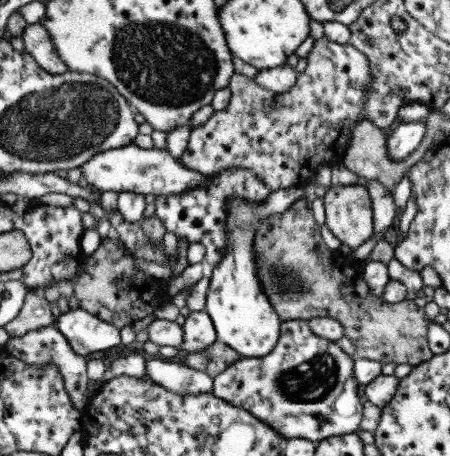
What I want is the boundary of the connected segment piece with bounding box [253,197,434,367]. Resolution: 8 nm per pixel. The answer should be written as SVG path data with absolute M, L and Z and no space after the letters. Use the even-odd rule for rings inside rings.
M300 197L290 209L284 213L276 213L266 217L266 221L258 224L258 232L254 233L253 257L258 278L262 284L262 292L269 298L278 316L286 320L330 316L338 319L344 326L344 338L352 340L356 346L355 357L382 362L382 364L410 364L416 366L433 357L427 339L431 320L422 307L413 300L404 299L400 303L385 302L383 297L374 297L364 279L364 269L360 264L352 264L339 251L330 250L320 234L320 225L316 223L311 207L306 205L306 197Z

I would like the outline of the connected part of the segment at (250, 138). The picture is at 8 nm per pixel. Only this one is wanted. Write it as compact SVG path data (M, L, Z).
M325 37L315 40L307 56L304 72L298 74L296 84L282 94L258 86L252 78L242 74L232 75L229 89L231 100L227 108L215 112L210 119L191 130L186 150L179 156L180 162L190 170L211 175L224 169L250 169L262 179L270 192L306 184L320 163L342 158L352 139L352 129L363 118L363 106L370 89L368 58L349 43L330 42Z

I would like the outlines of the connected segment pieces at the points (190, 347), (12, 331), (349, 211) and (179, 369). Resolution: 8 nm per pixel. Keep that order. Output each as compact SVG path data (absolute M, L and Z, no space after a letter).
M206 309L188 314L182 329L184 329L184 340L179 347L182 355L200 351L217 340L214 324Z
M30 292L26 296L18 316L3 328L8 332L10 338L14 338L24 336L30 330L51 326L54 322L50 303L42 293Z
M330 186L322 199L325 224L342 245L354 250L375 234L373 206L365 186Z
M155 356L145 362L146 375L154 383L180 395L210 393L213 378L201 370L182 365L179 359L169 360Z

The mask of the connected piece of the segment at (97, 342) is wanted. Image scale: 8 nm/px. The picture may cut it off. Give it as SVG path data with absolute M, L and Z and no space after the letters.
M76 307L62 314L54 326L68 339L76 353L85 357L102 355L102 352L118 346L120 330L96 315Z

